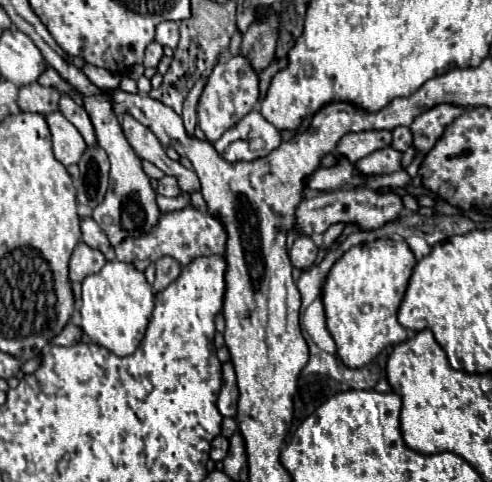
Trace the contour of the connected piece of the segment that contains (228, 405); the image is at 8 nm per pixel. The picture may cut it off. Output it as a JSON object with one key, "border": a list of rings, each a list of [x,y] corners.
{"border":[[[227,361],[227,363],[223,363],[223,385],[221,385],[221,393],[217,399],[217,407],[219,407],[221,415],[235,419],[237,401],[239,401],[239,389],[237,389],[237,381],[235,381],[235,371],[233,371],[231,361]]]}

